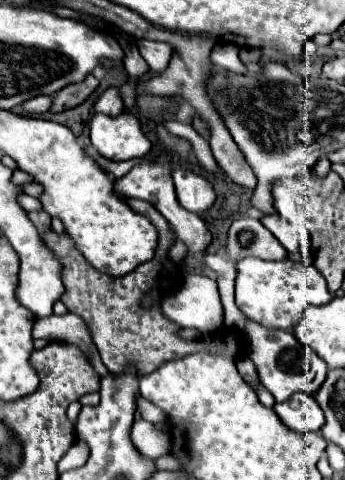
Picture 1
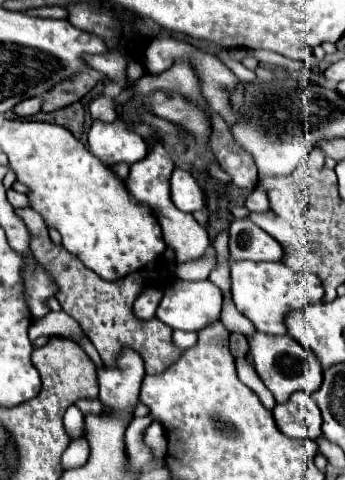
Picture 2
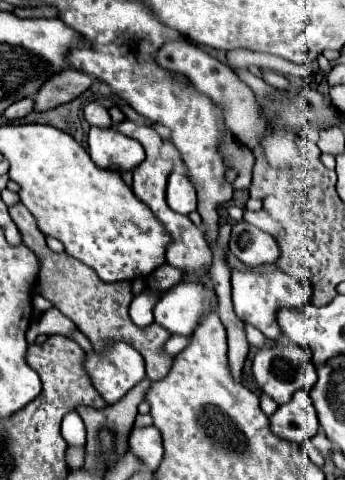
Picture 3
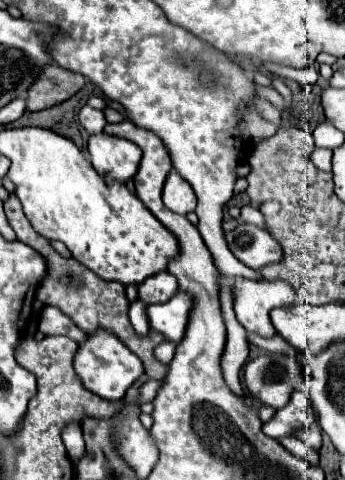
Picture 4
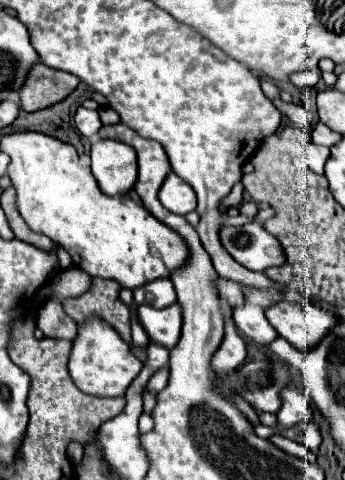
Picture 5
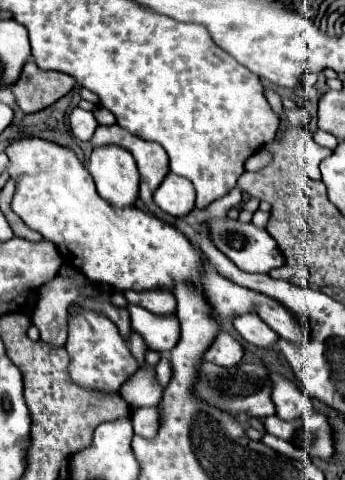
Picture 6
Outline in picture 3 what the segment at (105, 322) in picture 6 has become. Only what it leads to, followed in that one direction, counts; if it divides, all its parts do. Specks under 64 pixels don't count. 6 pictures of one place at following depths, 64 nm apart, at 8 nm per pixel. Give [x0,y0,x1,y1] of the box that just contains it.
[84,342,146,404]

